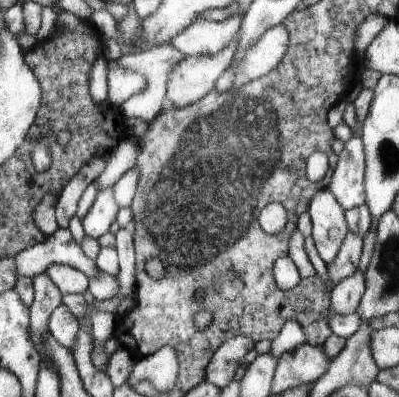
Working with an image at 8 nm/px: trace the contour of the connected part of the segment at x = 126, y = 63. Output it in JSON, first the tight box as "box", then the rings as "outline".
{"box":[107,44,187,123],"outline":[[[172,44],[160,45],[159,47],[134,53],[133,55],[122,55],[115,61],[107,62],[107,76],[114,69],[121,68],[122,70],[139,74],[146,80],[147,87],[134,96],[131,96],[127,103],[125,117],[138,117],[149,123],[159,113],[166,110],[165,96],[167,95],[168,81],[171,72],[174,70],[175,64],[181,63],[187,56],[177,51]]]}

